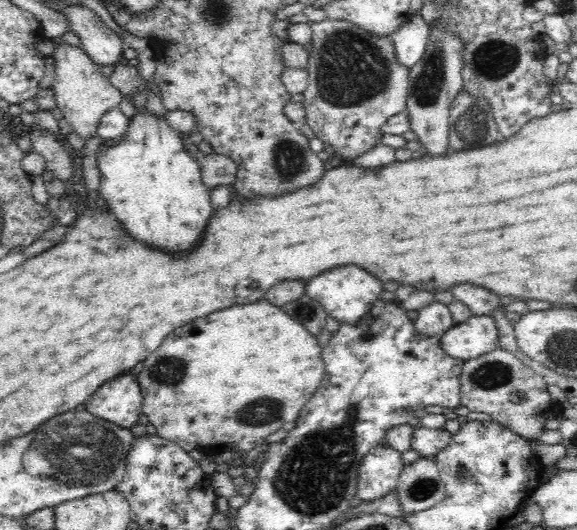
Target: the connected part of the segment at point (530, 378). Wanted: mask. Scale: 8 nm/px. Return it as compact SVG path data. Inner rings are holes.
M499 348L487 354L482 354L480 357L464 361L459 384L461 385L459 390L461 391L460 405L466 406L471 412L485 412L485 414L489 414L493 421L525 440L539 440L539 436L545 432L544 423L546 417L543 414L547 413L547 410L551 410L554 406L551 395L547 391L548 384L540 374L537 374L531 367L517 358L513 351Z

